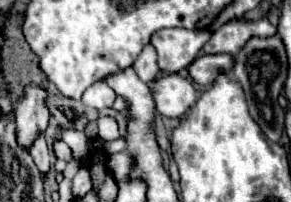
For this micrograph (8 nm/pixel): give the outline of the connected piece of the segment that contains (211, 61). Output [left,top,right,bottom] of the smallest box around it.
[188,55,234,87]

